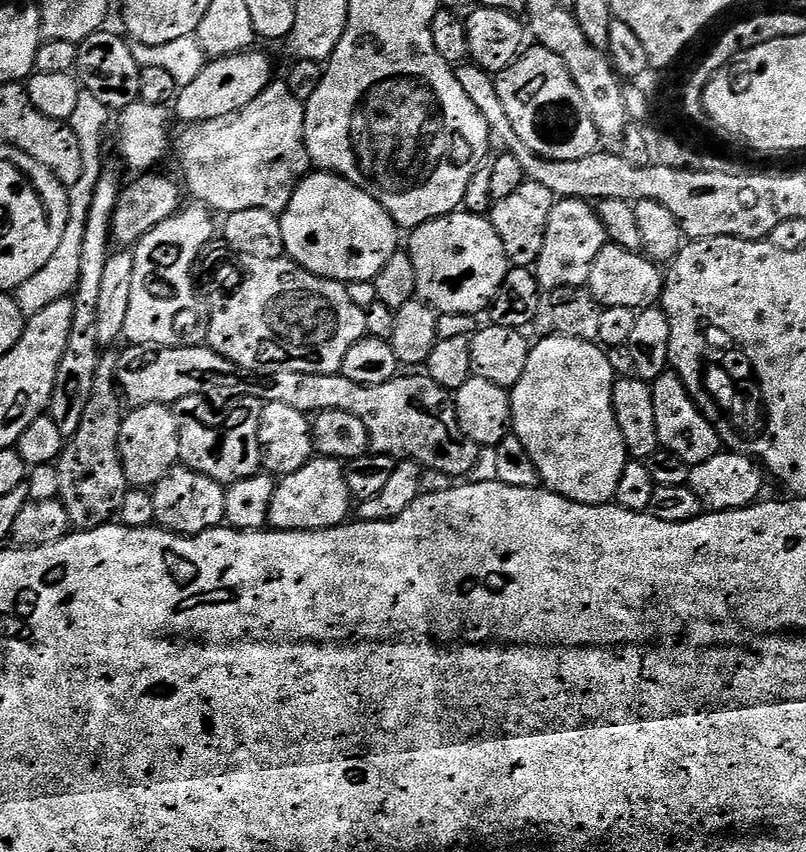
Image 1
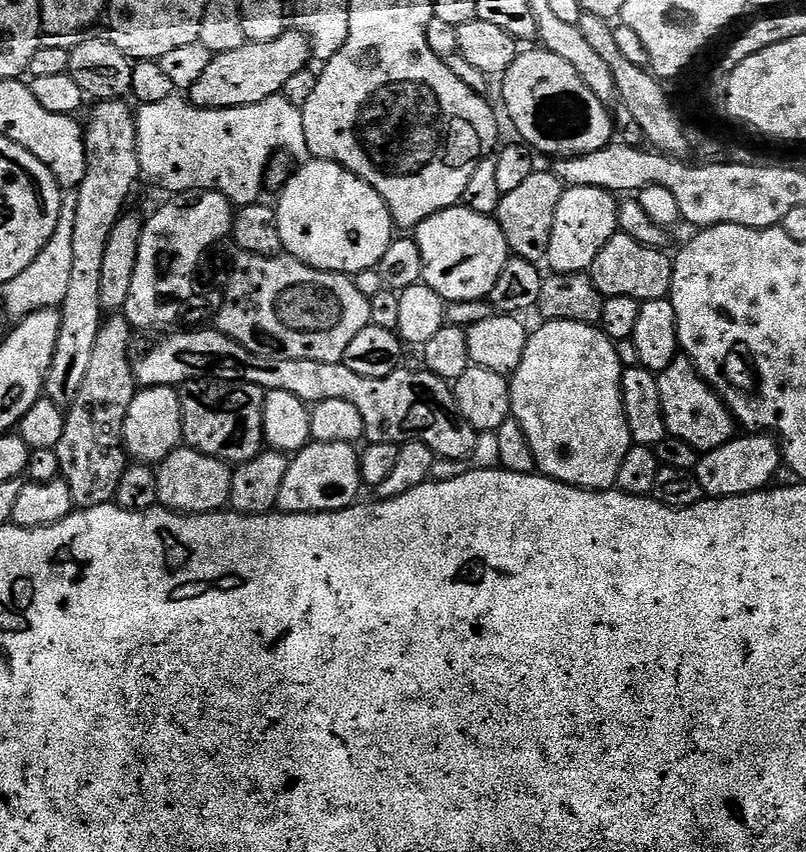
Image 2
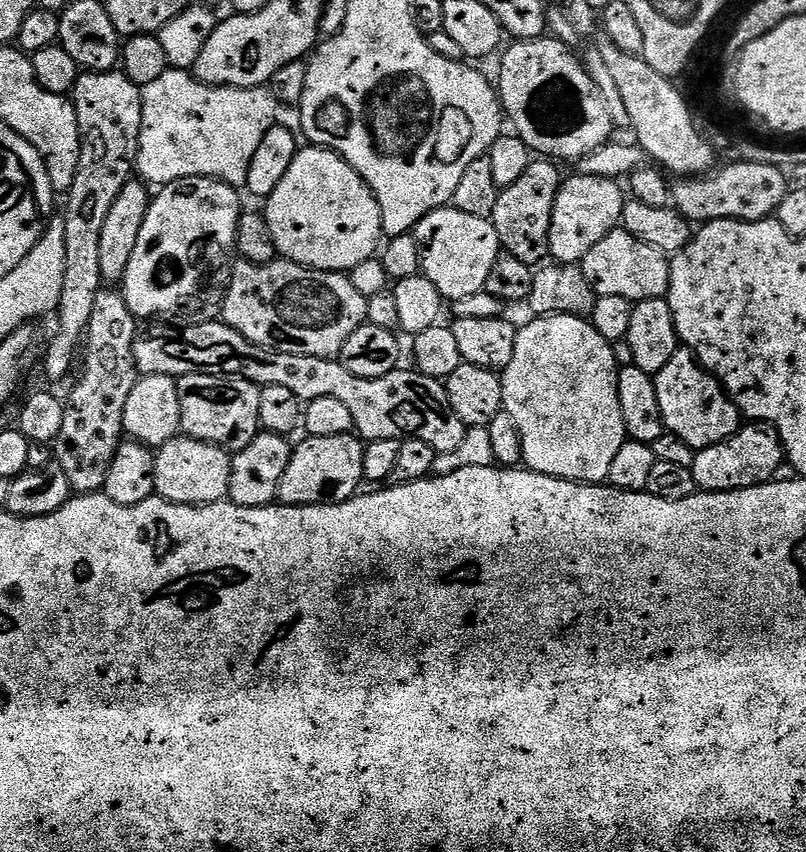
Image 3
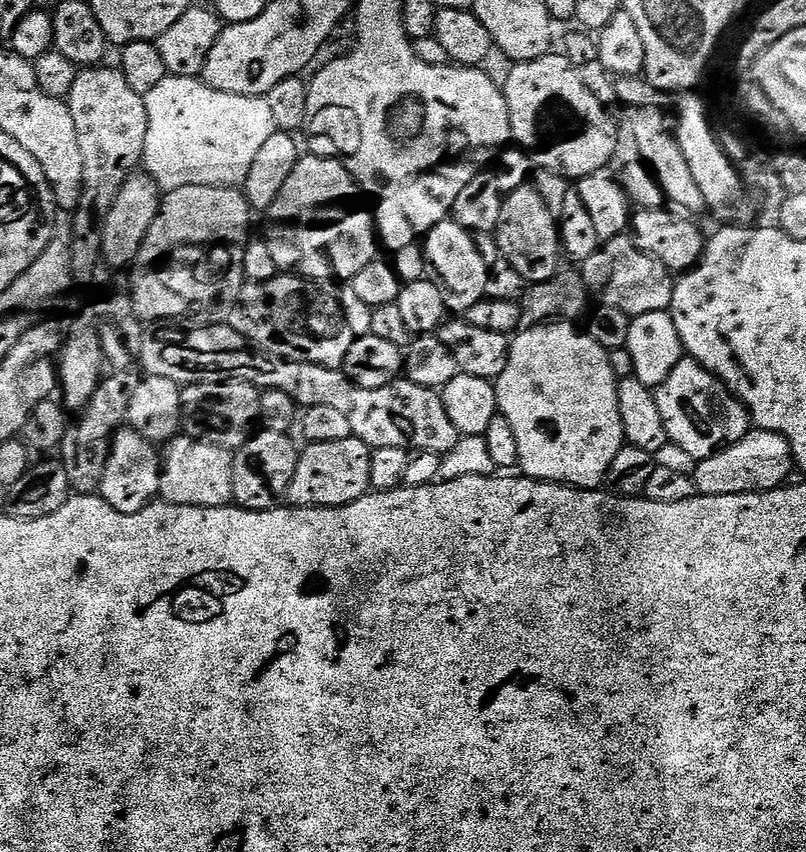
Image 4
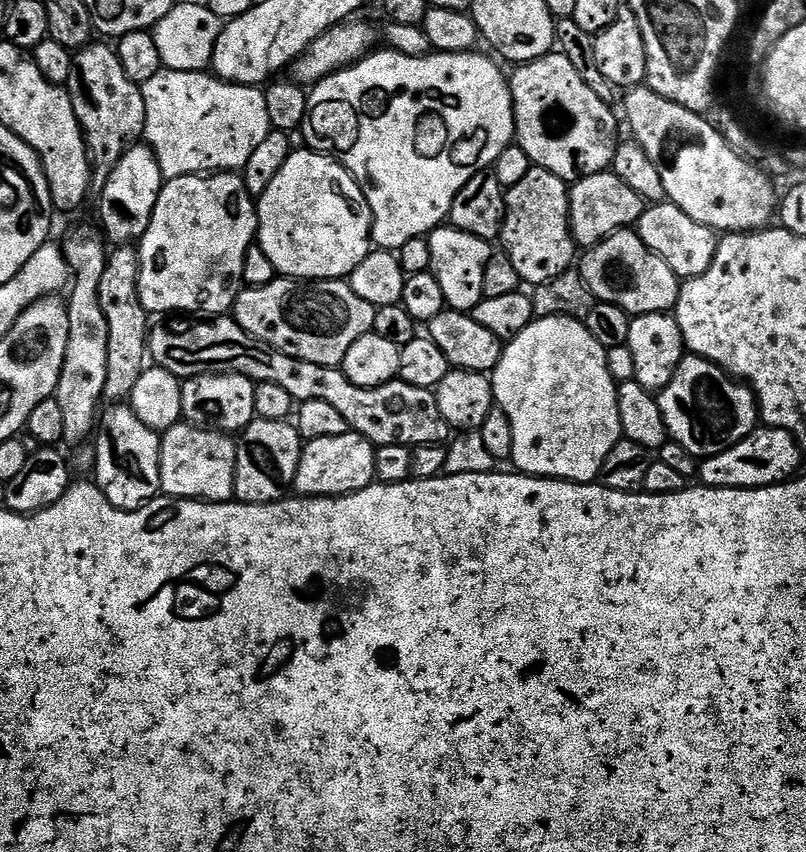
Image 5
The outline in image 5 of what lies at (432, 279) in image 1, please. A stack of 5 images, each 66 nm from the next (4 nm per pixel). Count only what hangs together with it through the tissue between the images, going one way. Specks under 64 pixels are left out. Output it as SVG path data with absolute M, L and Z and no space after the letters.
M451 226L435 228L428 233L426 239L432 259L430 271L436 277L438 286L442 286L445 305L454 312L471 313L485 297L482 278L486 275L486 262L494 254L493 245L474 234L466 234Z

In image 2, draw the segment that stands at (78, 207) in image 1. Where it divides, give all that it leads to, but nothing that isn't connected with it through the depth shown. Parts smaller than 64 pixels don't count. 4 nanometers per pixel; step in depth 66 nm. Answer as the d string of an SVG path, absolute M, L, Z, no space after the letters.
M68 190L61 197L58 225L50 242L42 249L38 258L34 260L13 280L3 285L5 313L16 320L32 314L39 309L59 307L65 300L67 283L70 282L72 248L71 239L74 238L75 211L78 210L78 196L74 190Z

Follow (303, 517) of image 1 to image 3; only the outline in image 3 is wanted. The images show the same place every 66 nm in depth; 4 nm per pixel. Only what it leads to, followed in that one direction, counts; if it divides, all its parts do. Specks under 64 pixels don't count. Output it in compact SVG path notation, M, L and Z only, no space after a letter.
M352 434L334 438L304 438L289 455L280 483L279 503L284 506L293 504L293 509L299 510L314 504L344 504L351 500L361 491L360 484L365 483L364 449L365 445Z

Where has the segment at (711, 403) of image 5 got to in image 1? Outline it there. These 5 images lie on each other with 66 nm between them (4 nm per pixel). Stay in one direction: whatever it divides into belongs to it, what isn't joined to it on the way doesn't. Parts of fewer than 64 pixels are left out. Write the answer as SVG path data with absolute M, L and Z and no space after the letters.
M675 371L661 372L651 381L651 386L654 394L654 416L658 418L658 438L667 451L673 452L688 466L706 462L706 458L721 451L722 444L715 426L700 413L700 408L696 405L699 403Z

